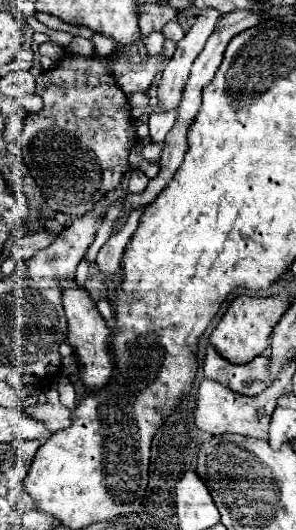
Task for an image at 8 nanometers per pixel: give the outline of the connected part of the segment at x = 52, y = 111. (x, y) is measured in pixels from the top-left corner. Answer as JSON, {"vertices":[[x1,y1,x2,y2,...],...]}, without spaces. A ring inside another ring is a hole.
{"vertices":[[136,40,130,46,116,48,108,58,66,56,58,60,56,68,36,78,36,94,42,96,44,108,26,118,24,132,18,140,22,158,48,206,72,218,90,212,106,192,120,184,130,166,130,150,138,142,138,136,130,132,130,102,108,70,112,60,144,64,148,62,148,50,142,40],[134,54,140,54,140,58,134,58]]}

